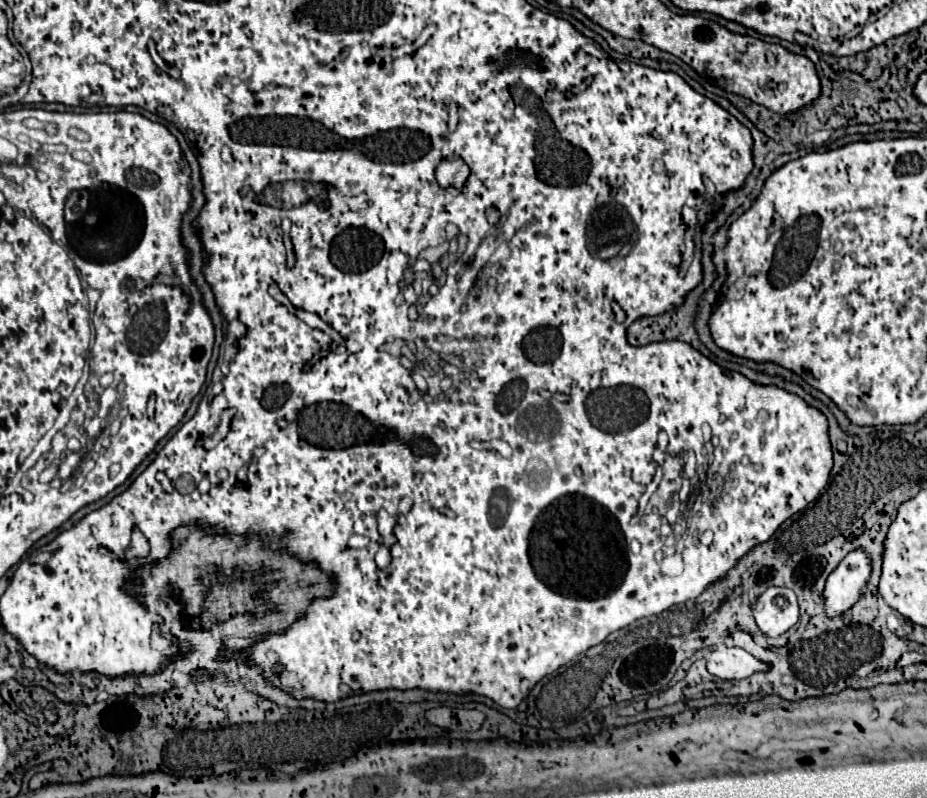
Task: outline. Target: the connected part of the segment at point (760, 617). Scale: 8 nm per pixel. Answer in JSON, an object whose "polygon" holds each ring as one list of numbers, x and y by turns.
{"polygon":[[768,588,754,604,754,618,766,636,780,636,798,622,798,602,790,588]]}

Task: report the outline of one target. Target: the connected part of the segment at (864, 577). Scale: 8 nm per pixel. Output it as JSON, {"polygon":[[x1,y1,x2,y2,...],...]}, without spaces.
{"polygon":[[864,550,850,552,844,562,828,576,824,588,826,614,838,616,858,602,860,590,870,578,870,562]]}

